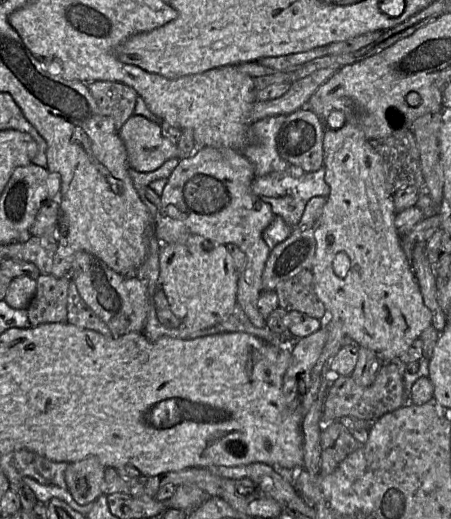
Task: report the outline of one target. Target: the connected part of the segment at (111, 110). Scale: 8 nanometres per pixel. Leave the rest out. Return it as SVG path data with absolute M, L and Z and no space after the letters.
M93 81L88 83L88 87L100 111L113 119L115 128L119 132L123 124L134 115L137 92L126 84L112 81Z

